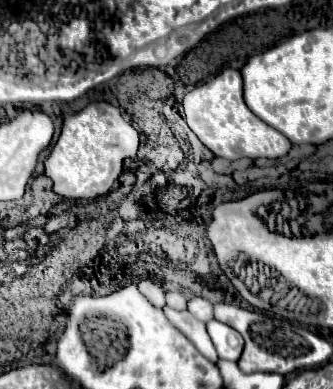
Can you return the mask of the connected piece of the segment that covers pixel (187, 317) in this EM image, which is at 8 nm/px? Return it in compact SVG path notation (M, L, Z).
M163 308L163 312L167 314L167 318L195 344L195 348L205 356L209 358L211 362L217 362L217 352L215 352L215 346L205 330L205 324L201 320L195 320L189 312L179 312L179 310L173 310L173 308Z

